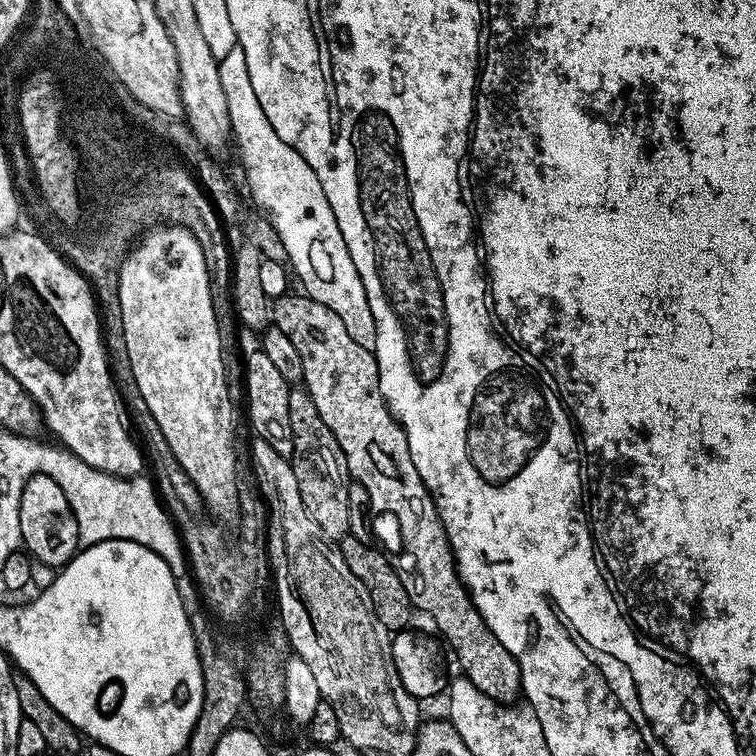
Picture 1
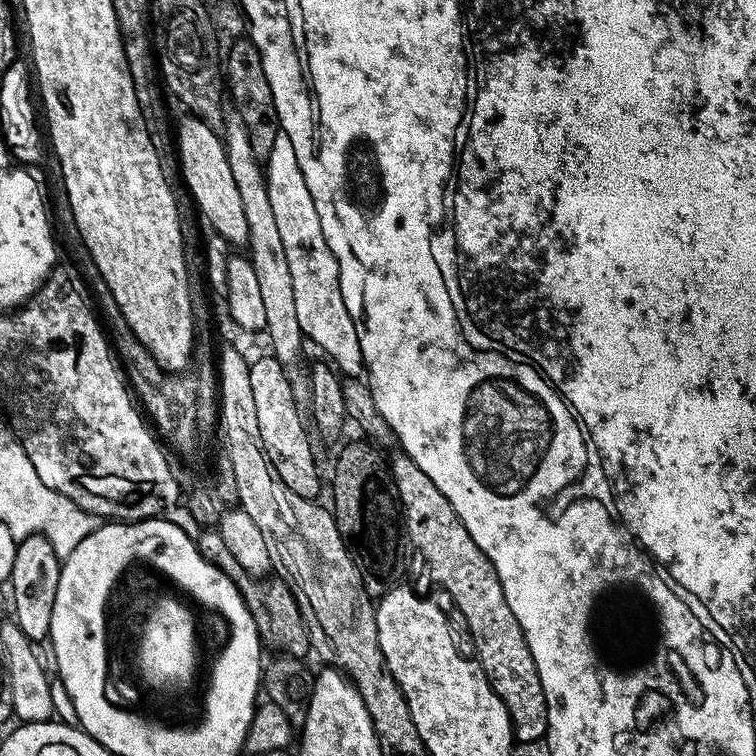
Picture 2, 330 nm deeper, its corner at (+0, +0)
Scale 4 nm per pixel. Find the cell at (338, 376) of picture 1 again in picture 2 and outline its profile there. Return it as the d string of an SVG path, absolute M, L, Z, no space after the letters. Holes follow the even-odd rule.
M403 454L391 457L390 471L400 495L407 539L411 547L413 544L424 555L433 578L452 595L457 610L464 615L464 624L472 635L471 647L475 659L480 661L481 668L492 682L492 689L506 706L515 739L520 744L543 741L548 734L548 707L542 682L522 626L518 626L514 614L510 614L502 582L490 558L486 558L486 554L482 554L480 547L472 541L446 494L442 494L442 490L438 490L438 486L434 486L422 470L418 470L410 457Z

